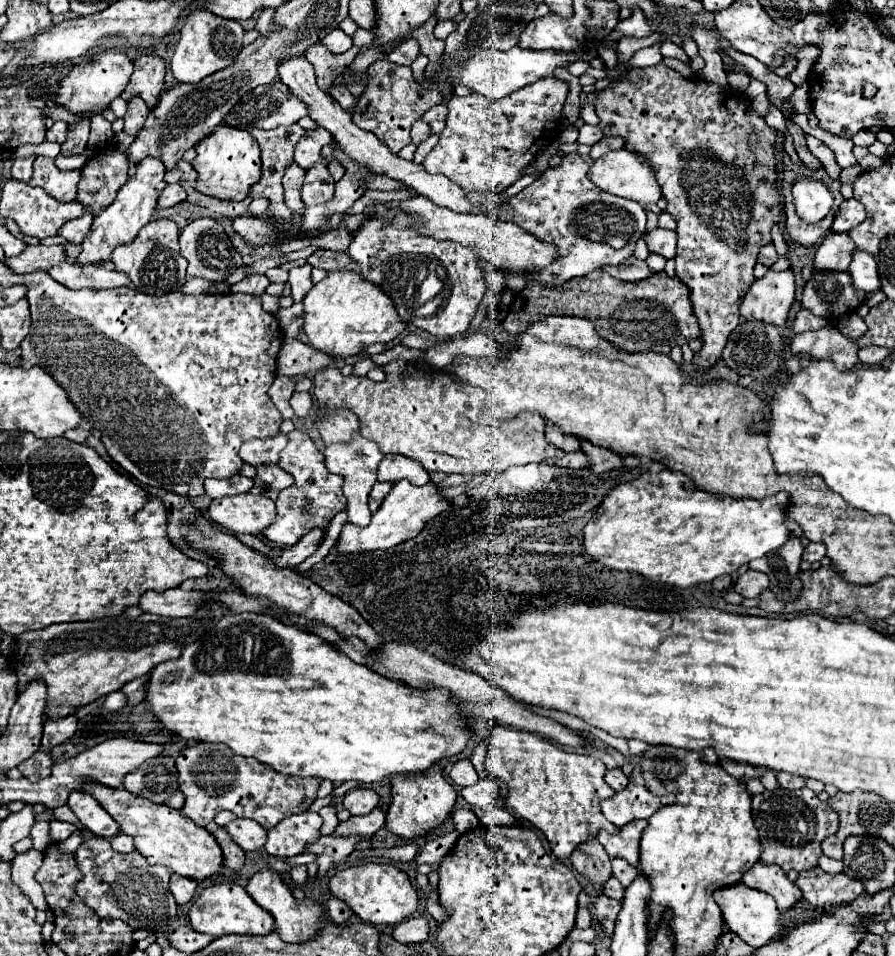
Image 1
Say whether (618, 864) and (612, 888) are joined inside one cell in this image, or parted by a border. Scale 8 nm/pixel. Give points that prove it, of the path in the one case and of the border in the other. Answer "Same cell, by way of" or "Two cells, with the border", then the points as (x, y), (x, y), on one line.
Two cells, with the border (612, 876), (615, 877), (615, 879), (618, 879), (621, 882), (621, 885), (623, 885), (623, 887), (625, 888)

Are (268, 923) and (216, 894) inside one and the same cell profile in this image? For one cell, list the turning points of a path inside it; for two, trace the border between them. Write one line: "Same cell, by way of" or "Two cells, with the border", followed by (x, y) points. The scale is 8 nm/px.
Same cell, by way of (267, 919), (248, 907)

